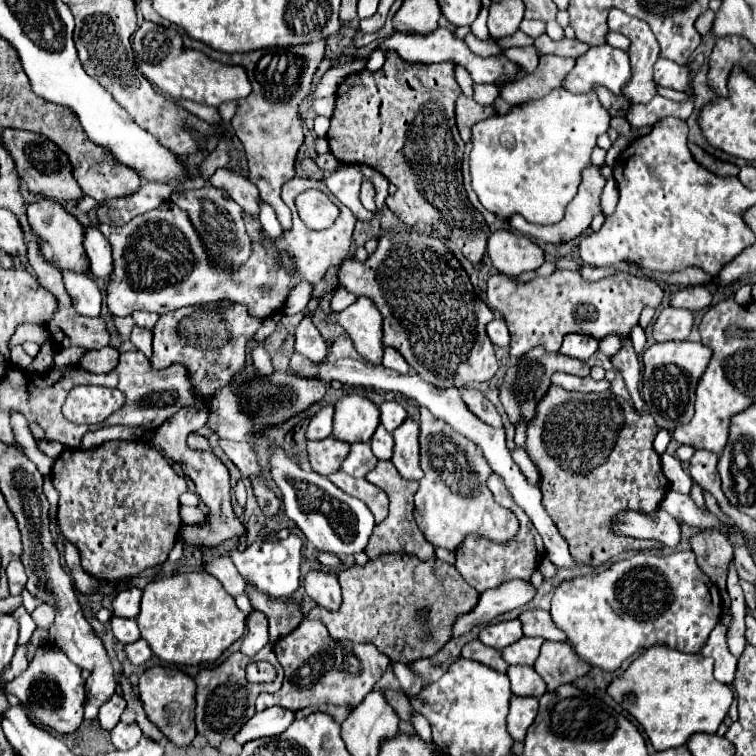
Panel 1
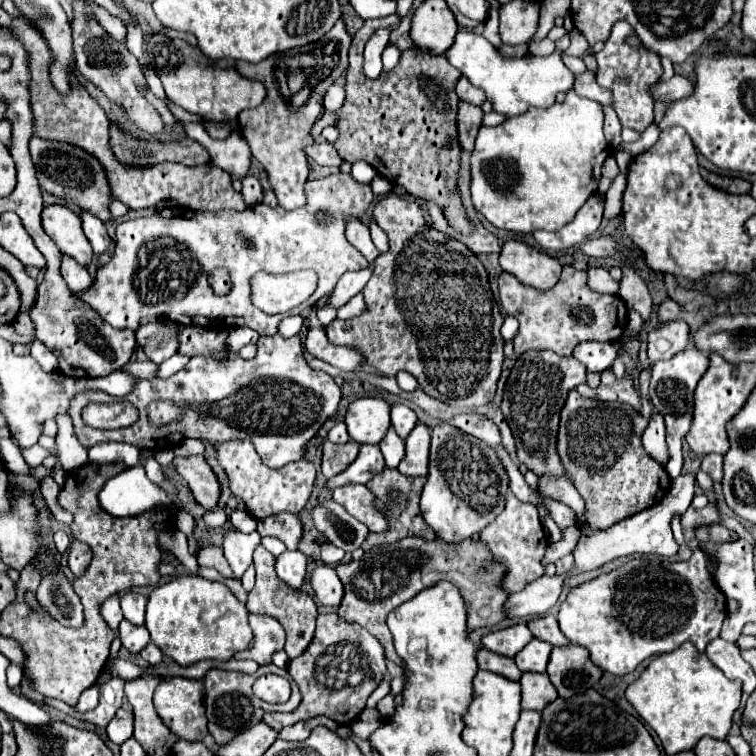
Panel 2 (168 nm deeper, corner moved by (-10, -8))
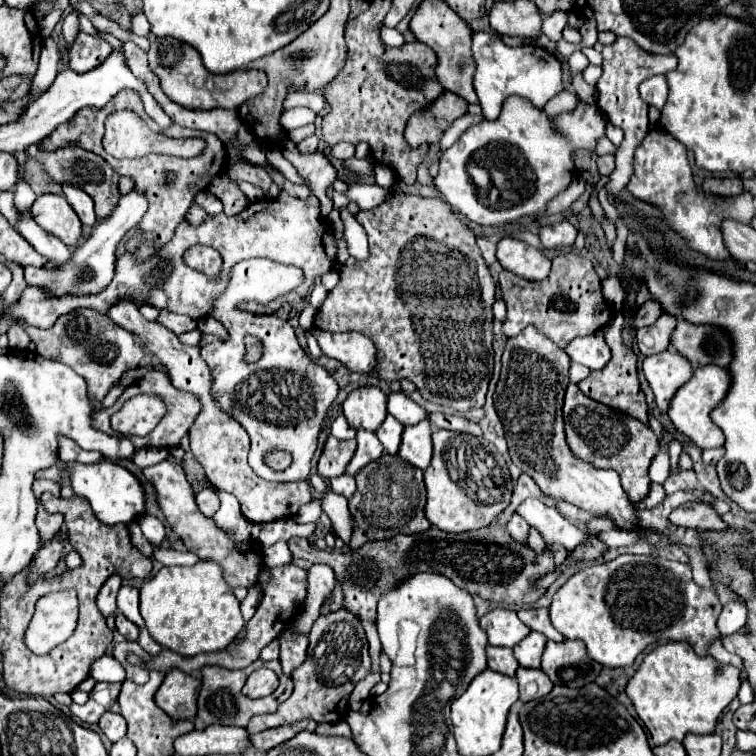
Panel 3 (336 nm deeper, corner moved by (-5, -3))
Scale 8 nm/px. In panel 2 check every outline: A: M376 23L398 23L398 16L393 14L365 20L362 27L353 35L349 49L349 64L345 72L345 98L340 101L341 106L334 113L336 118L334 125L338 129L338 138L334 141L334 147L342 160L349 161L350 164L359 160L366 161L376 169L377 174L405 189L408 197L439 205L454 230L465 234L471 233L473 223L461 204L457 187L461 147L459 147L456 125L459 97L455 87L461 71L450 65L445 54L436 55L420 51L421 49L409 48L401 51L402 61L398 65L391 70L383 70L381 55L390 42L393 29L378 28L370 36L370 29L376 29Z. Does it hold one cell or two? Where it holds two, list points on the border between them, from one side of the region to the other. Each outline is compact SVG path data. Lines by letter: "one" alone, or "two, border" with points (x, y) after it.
A: two, border (370, 36), (362, 51), (362, 70), (368, 77), (375, 77), (382, 69)

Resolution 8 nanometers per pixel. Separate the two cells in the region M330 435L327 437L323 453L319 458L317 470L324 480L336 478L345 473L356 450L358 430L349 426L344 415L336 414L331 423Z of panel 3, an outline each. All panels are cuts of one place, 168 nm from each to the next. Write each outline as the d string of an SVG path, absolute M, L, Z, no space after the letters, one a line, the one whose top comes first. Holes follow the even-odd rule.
M336 414L335 420L331 423L330 435L339 440L356 439L358 430L349 426L347 419L344 415Z
M329 435L326 441L317 470L320 476L328 481L345 473L356 450L356 439L339 440Z

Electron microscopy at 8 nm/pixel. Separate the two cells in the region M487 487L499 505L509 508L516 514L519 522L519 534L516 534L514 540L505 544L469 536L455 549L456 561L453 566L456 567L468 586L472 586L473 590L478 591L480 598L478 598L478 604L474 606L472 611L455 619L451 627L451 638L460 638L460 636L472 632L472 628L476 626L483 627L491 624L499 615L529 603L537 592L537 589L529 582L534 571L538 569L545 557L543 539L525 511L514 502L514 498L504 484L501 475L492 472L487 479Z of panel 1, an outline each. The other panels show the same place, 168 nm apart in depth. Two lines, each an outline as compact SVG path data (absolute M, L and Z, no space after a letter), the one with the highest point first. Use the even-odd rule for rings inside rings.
M492 472L487 479L487 487L492 496L494 496L495 501L499 502L499 505L509 508L516 514L519 522L519 534L516 534L514 540L505 544L493 543L490 540L469 536L455 549L456 561L453 566L456 567L461 578L464 578L468 586L472 586L473 590L478 591L479 594L496 589L496 587L500 587L503 583L513 579L530 582L534 571L538 569L542 559L545 557L543 539L525 511L514 502L510 490L504 484L503 477L498 475L498 473Z
M513 579L496 589L484 591L472 611L455 619L451 627L451 638L460 638L472 632L472 628L487 626L499 615L526 605L535 597L536 590L529 582Z

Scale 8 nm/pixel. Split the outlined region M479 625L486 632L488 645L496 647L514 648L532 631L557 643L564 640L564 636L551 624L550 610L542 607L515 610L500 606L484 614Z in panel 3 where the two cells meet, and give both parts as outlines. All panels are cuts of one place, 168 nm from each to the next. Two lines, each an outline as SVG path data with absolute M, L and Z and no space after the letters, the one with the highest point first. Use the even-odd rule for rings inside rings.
M500 606L490 610L479 619L481 629L486 632L488 645L514 648L532 630L519 620L516 610Z
M517 608L516 613L519 620L526 624L530 630L544 634L548 640L553 640L557 643L564 640L564 636L551 624L550 610L547 608Z

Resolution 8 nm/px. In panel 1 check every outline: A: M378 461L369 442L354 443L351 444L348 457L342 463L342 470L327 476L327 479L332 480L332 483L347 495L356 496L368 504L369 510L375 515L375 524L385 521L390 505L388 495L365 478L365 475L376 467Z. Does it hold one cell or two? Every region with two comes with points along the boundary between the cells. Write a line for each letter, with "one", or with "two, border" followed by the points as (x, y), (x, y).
A: two, border (340, 470), (353, 476), (364, 478)

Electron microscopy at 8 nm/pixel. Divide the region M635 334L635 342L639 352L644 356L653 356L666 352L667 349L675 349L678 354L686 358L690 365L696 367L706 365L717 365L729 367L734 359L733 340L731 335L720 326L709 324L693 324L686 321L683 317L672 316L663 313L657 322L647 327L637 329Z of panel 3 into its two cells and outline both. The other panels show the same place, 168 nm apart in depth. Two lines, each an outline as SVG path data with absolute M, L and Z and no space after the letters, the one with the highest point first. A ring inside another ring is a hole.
M663 313L654 324L638 328L634 340L637 343L635 350L639 349L644 357L666 352L671 348L670 338L675 331L677 321L678 317Z
M683 317L670 338L670 347L696 367L717 365L729 367L734 359L731 335L720 326L693 324Z

